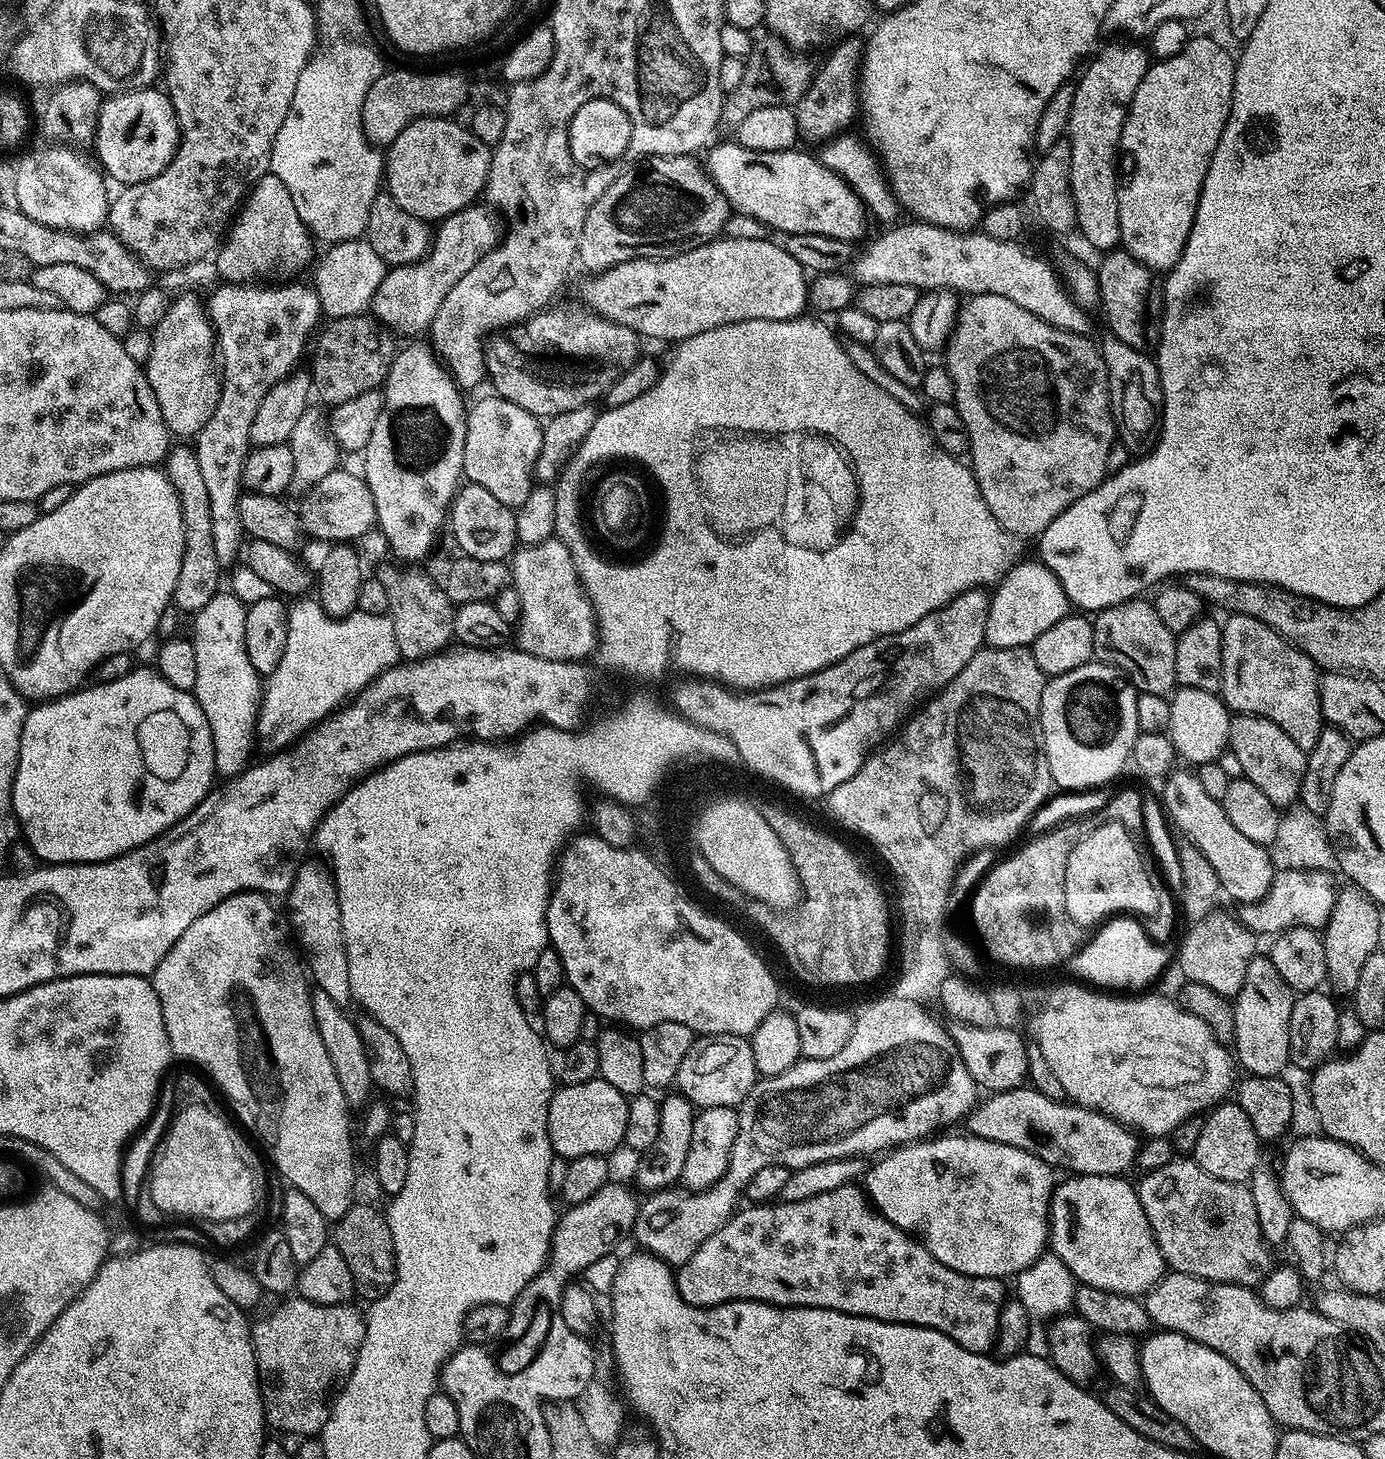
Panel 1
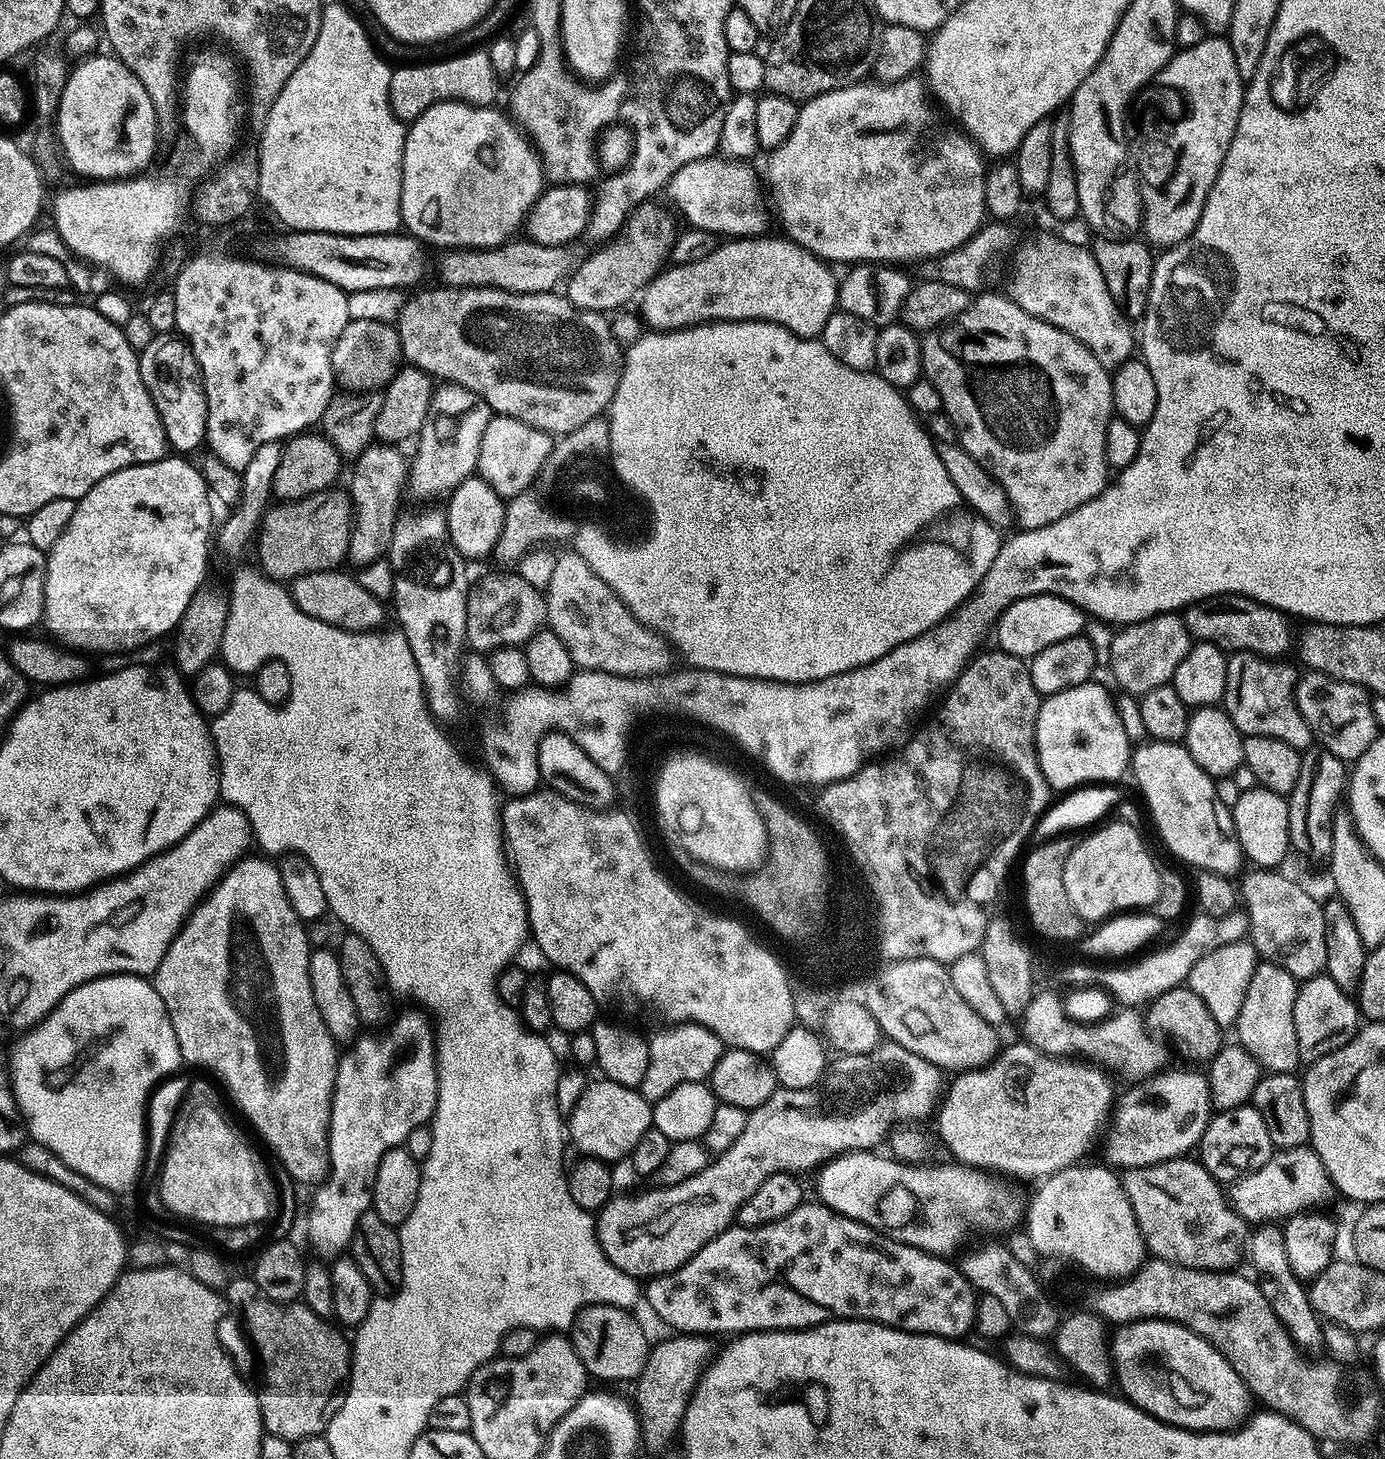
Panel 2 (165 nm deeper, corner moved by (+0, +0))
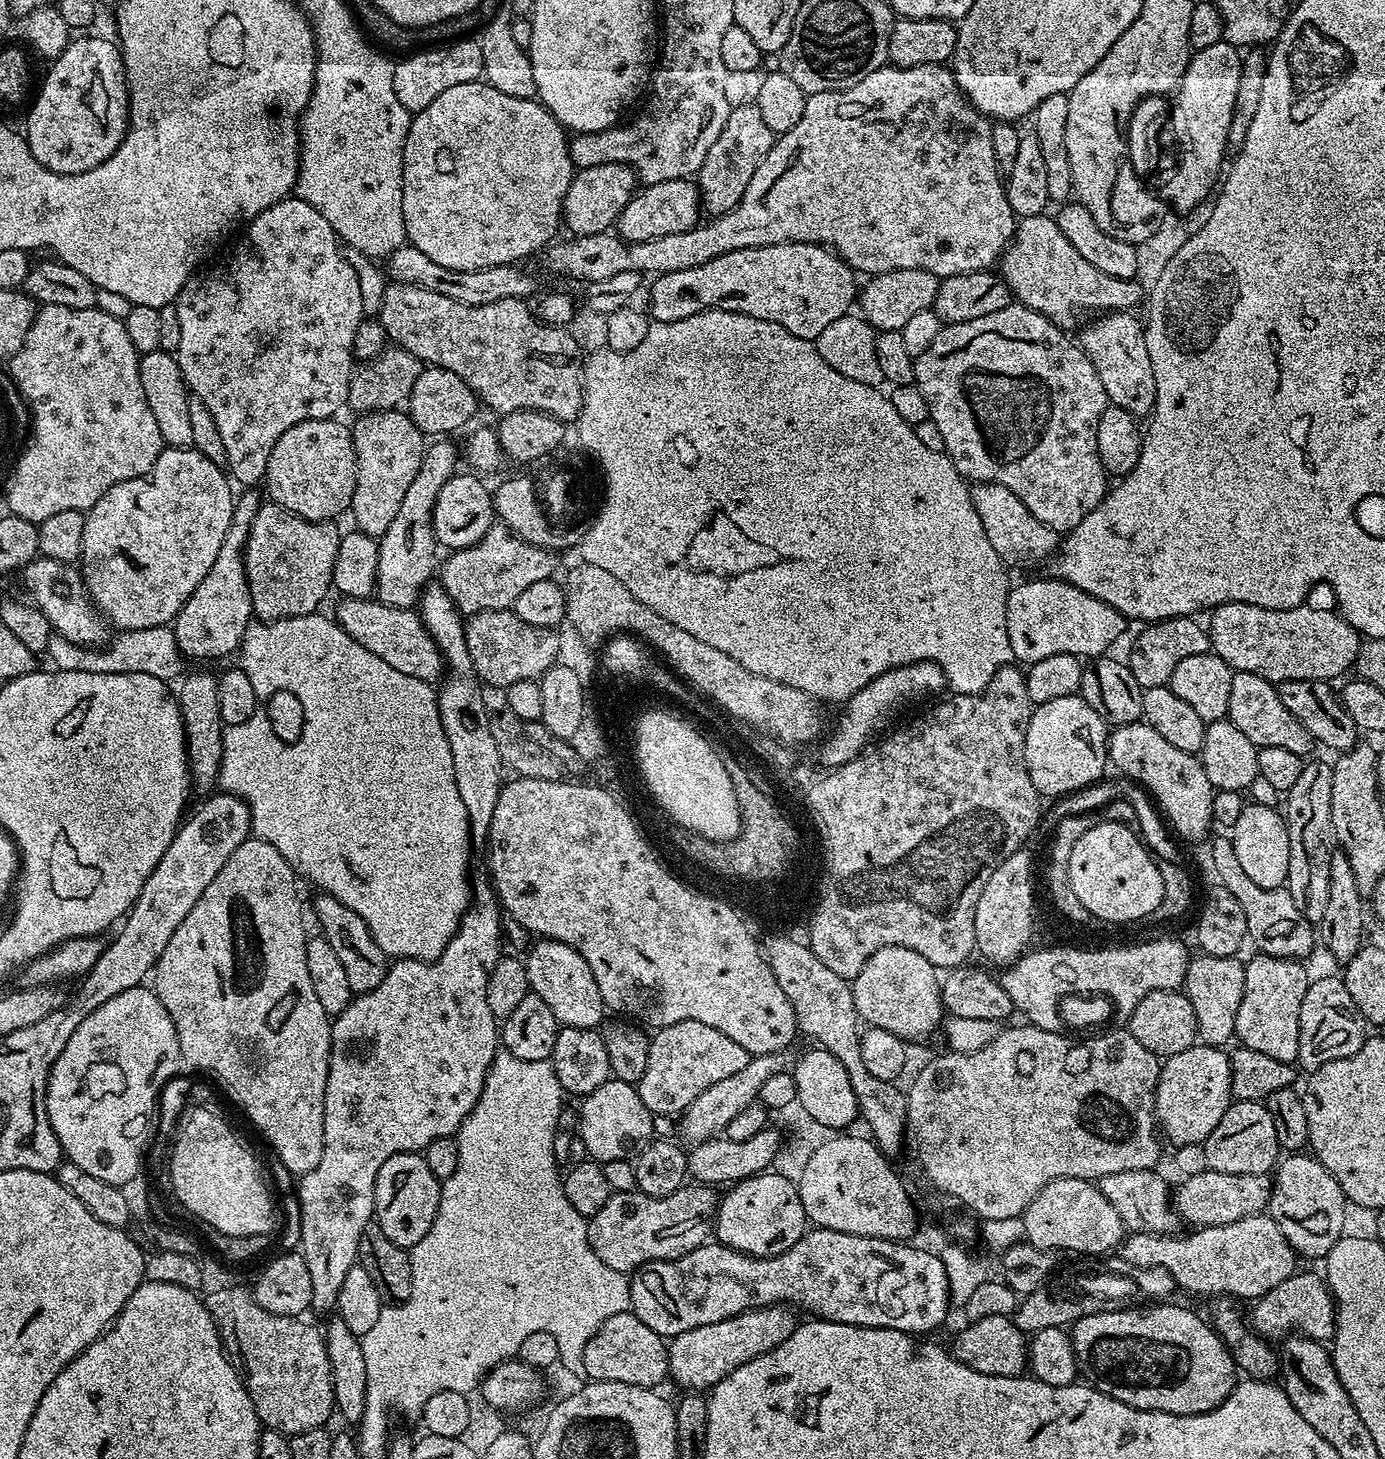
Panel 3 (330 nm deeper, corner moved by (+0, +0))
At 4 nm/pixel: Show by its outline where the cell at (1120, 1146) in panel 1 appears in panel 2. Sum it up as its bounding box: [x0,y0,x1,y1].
[1104,1070,1214,1170]

